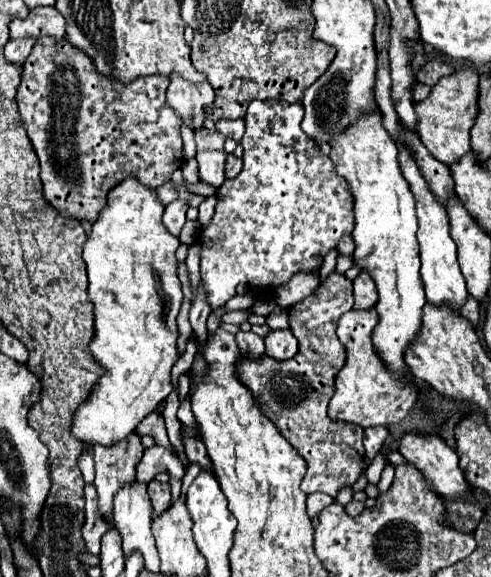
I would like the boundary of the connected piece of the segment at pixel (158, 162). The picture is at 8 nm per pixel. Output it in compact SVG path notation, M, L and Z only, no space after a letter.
M39 38L29 54L29 58L23 64L23 74L21 74L21 84L17 90L17 106L19 106L19 114L21 114L21 124L27 130L27 136L39 156L41 162L41 182L43 182L43 196L45 200L61 214L61 216L69 216L75 220L87 220L87 222L95 222L99 212L105 208L107 204L107 194L111 188L115 188L119 182L123 182L125 178L135 178L141 184L145 184L147 188L159 188L163 186L171 174L175 172L175 168L181 168L183 164L183 138L181 138L181 118L177 118L177 114L167 106L165 102L165 90L169 86L169 78L165 76L147 76L147 78L139 78L133 80L131 84L119 84L115 80L109 80L109 76L99 76L93 62L77 48L73 48L67 40L59 40L55 42L53 38Z

